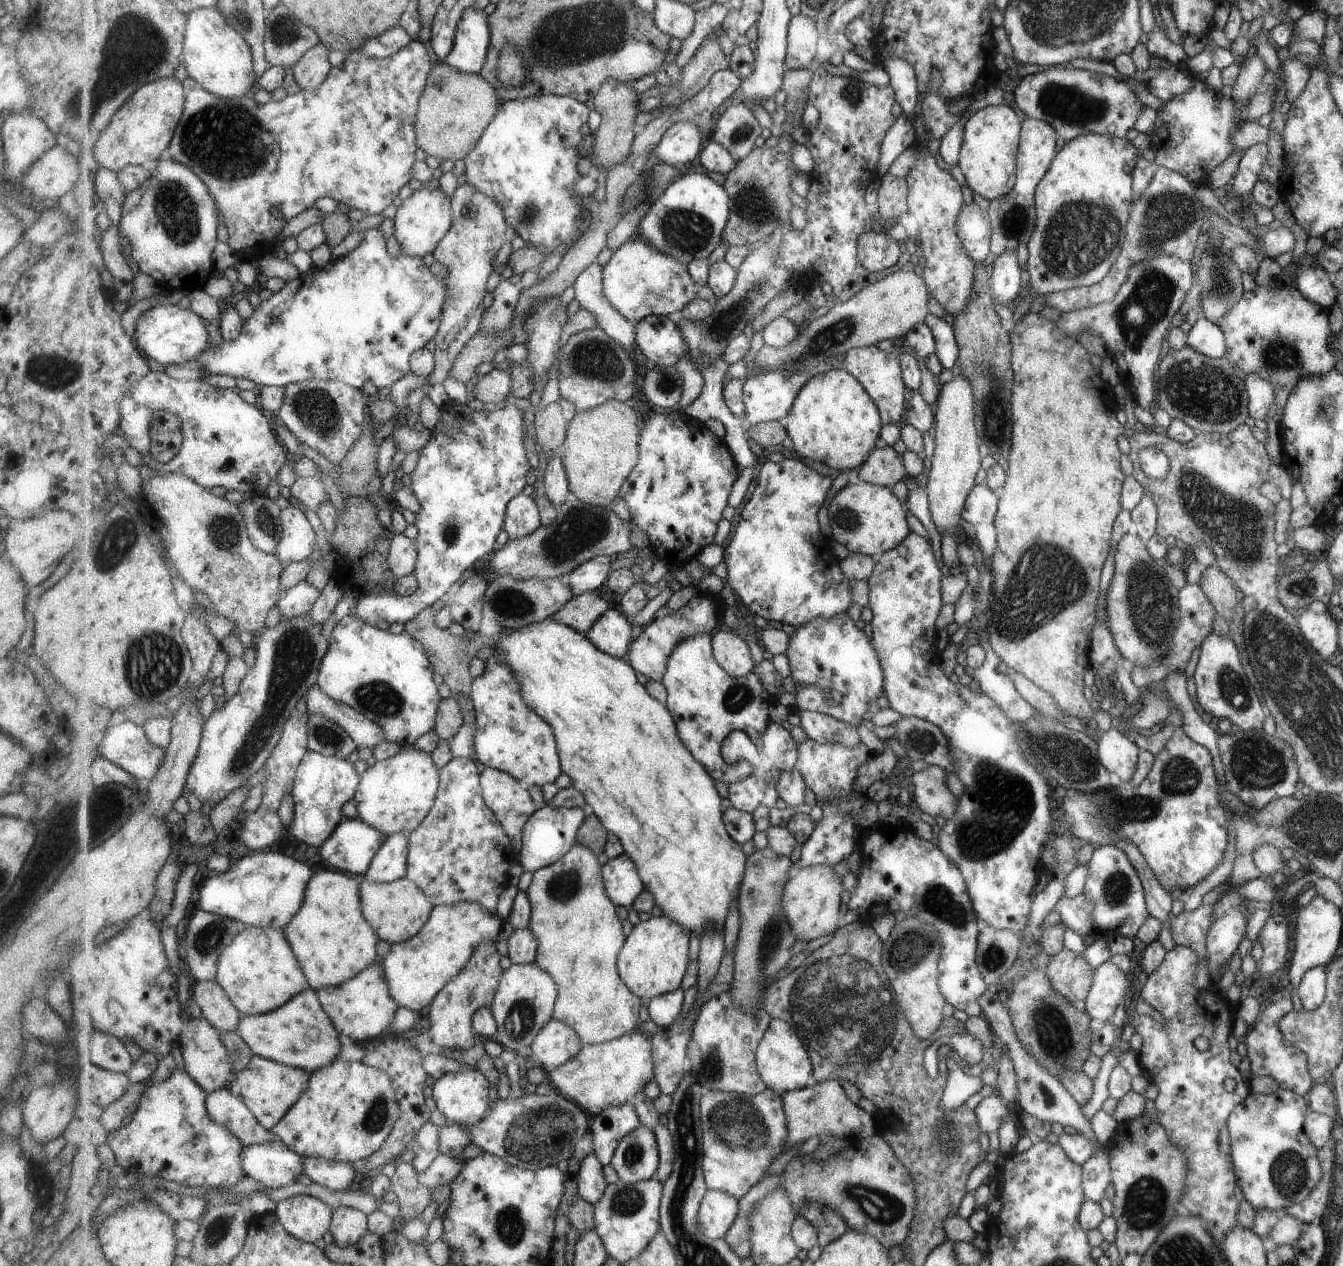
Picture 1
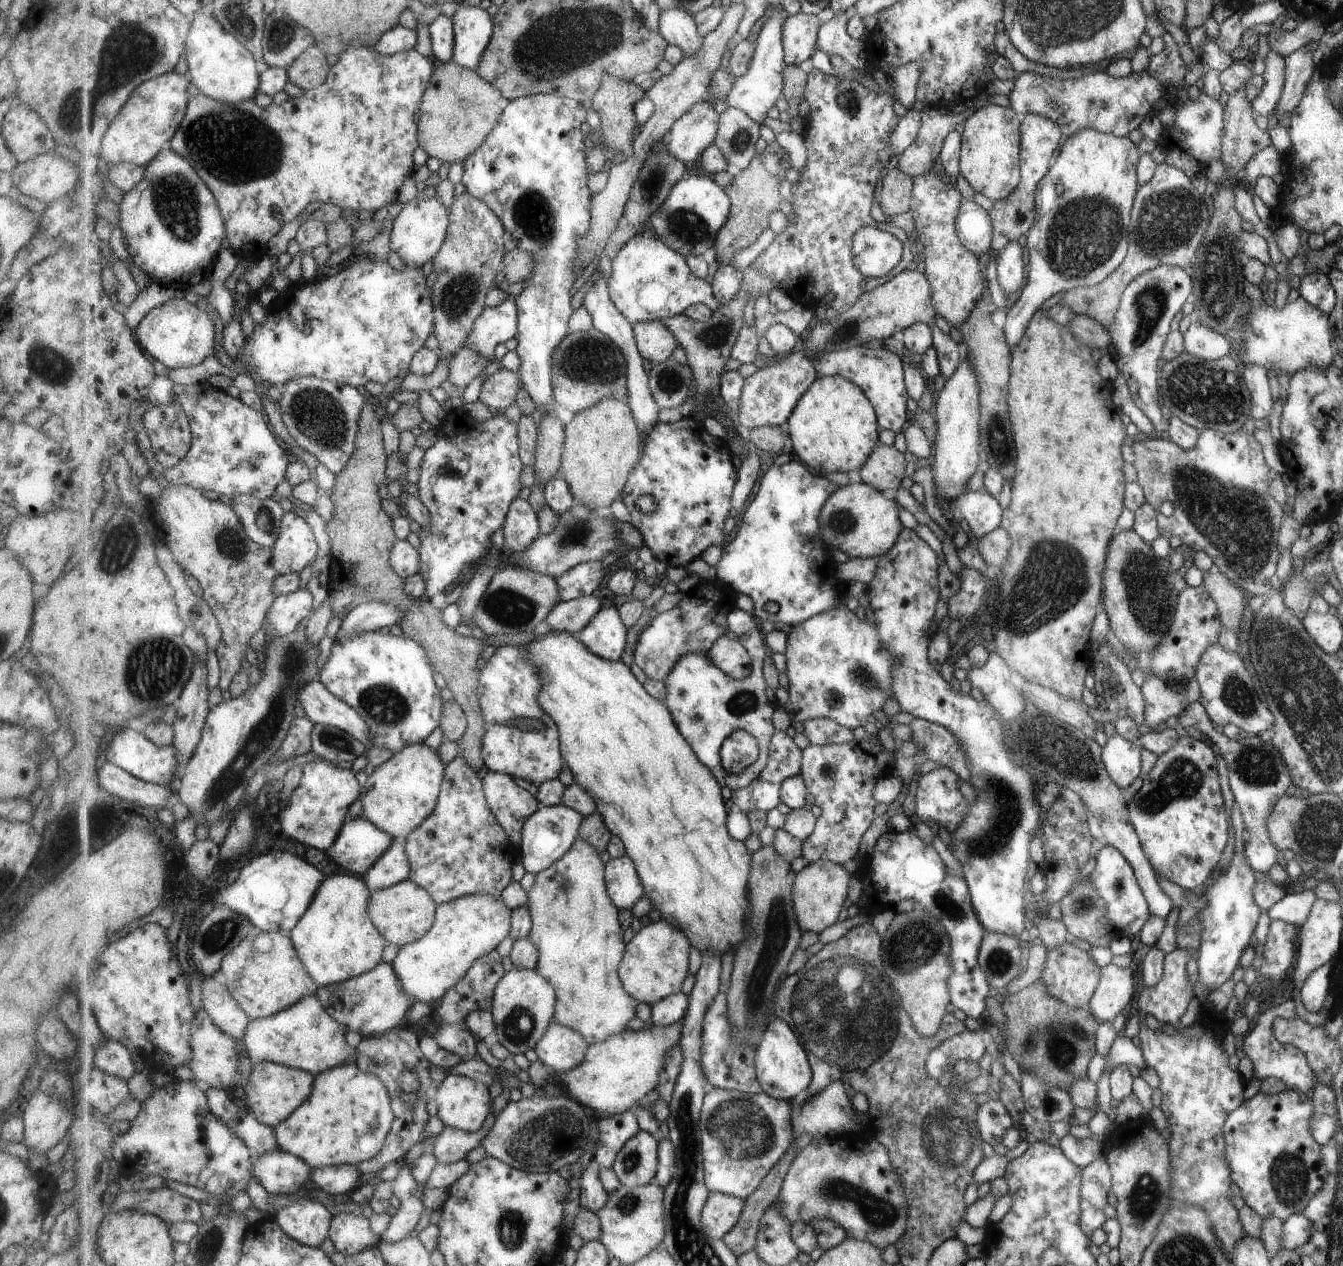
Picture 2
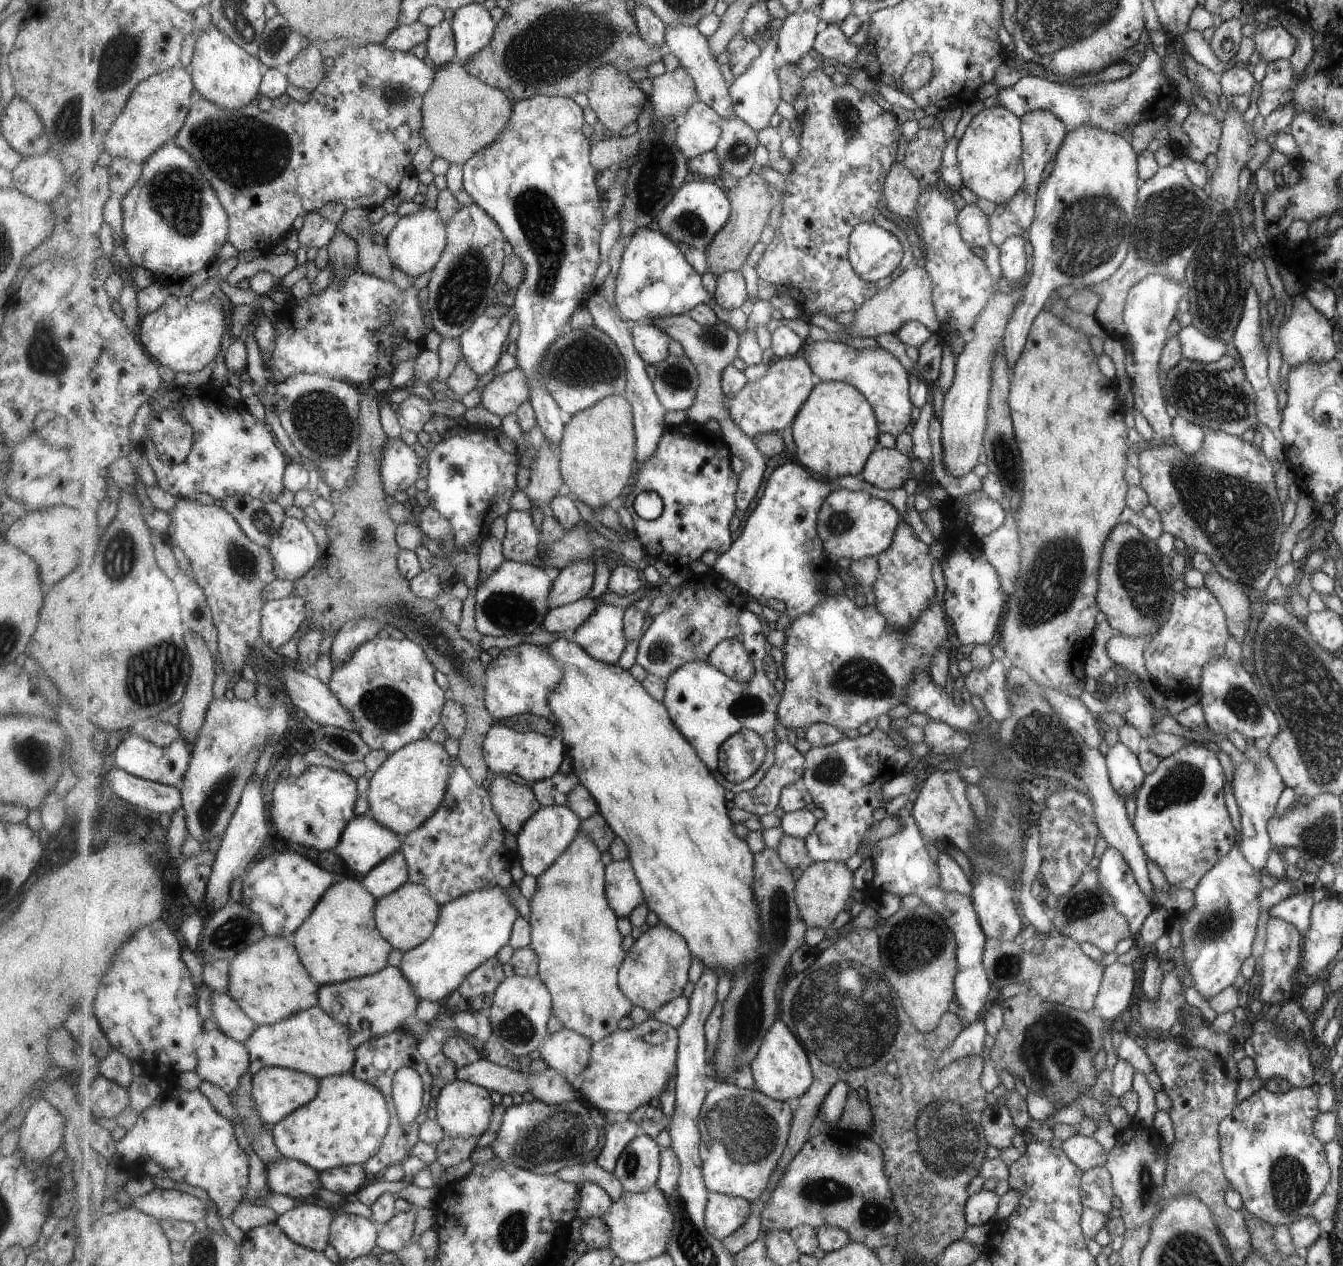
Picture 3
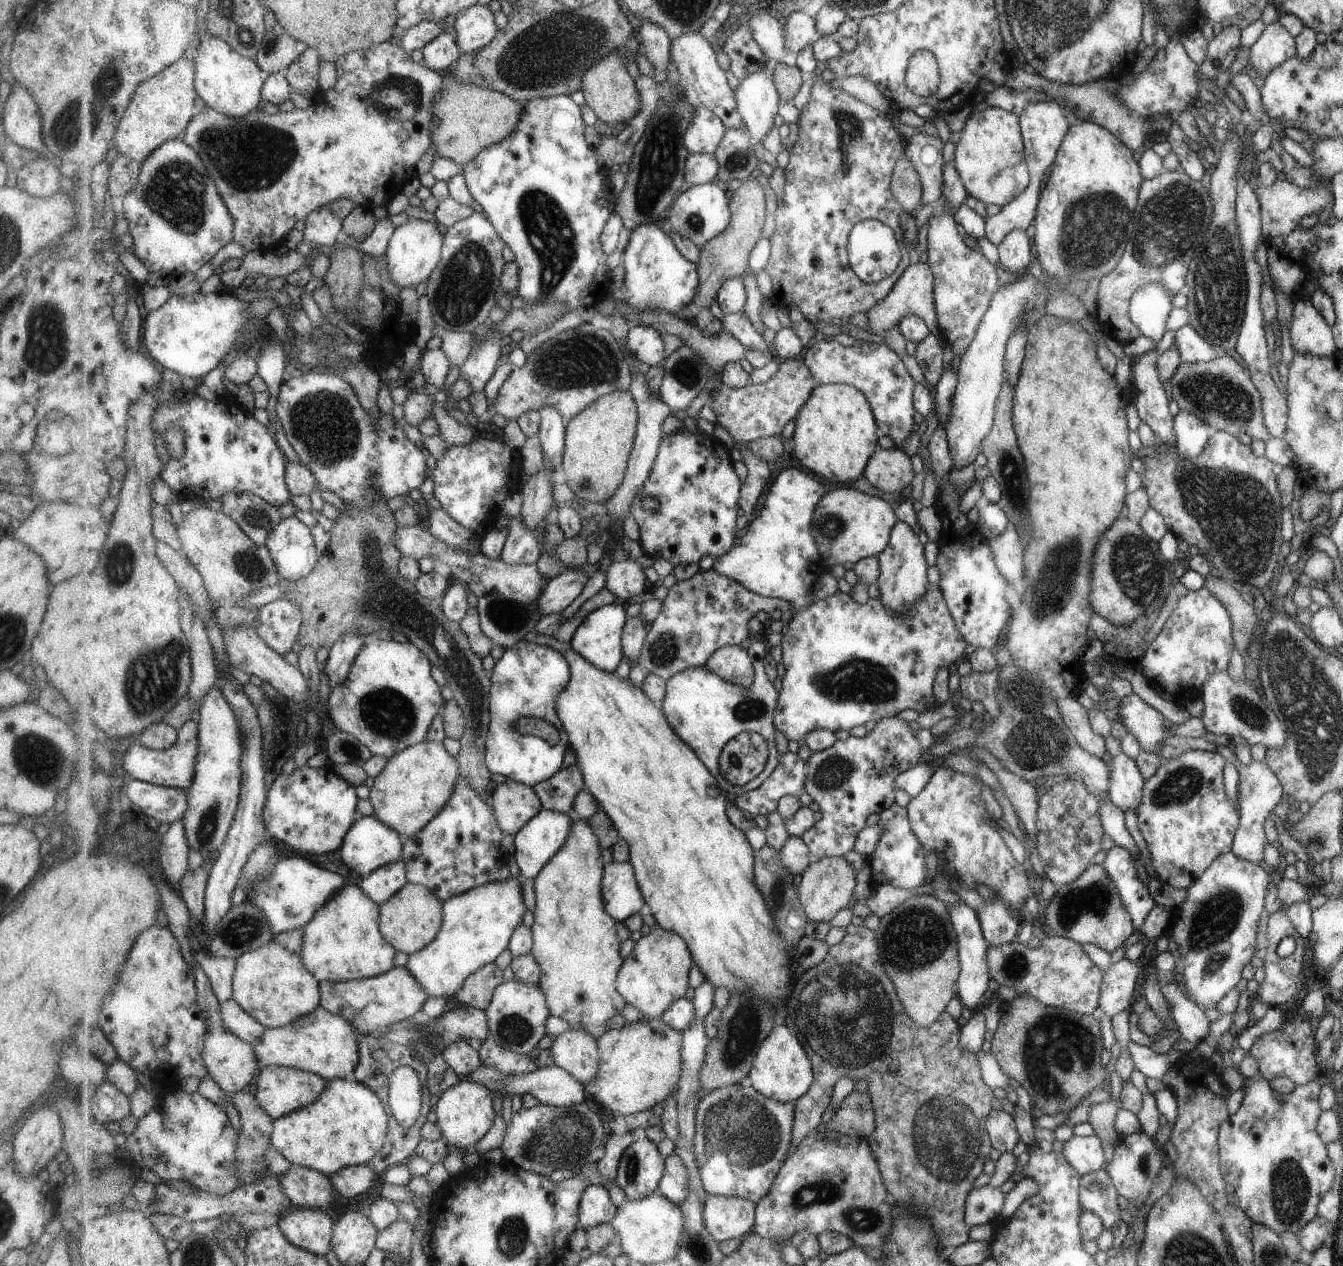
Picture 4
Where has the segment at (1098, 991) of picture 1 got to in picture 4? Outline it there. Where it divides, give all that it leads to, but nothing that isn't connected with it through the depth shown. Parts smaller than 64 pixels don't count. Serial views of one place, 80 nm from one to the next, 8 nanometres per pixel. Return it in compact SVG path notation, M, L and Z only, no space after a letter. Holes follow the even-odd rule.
M1120 959L1113 963L1102 976L1099 985L1098 1008L1110 1017L1119 1010L1127 1010L1129 998L1133 998L1135 984L1139 978L1139 968L1135 961Z

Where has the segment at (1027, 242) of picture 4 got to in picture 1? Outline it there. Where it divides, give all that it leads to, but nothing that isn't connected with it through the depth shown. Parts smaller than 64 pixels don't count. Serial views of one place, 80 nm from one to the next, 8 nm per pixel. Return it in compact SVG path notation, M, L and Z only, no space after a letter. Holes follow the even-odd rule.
M1014 250L1002 252L999 256L990 258L992 268L992 293L999 304L1011 306L1022 293L1019 286L1021 270L1017 265L1017 255Z

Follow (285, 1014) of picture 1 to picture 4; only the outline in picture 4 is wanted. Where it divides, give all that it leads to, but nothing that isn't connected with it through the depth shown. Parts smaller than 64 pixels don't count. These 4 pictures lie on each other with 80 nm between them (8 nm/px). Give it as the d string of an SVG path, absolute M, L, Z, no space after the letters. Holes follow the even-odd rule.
M320 1006L286 1027L266 1028L260 1043L254 1046L261 1068L295 1067L331 1079L352 1078L360 1063L360 1032L352 1021Z

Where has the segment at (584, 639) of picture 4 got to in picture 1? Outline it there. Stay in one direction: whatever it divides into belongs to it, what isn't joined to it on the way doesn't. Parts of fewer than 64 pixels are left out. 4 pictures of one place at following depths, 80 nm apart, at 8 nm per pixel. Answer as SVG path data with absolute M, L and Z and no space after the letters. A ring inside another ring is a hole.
M618 606L608 608L586 635L603 652L618 659L627 659L639 632L630 619Z

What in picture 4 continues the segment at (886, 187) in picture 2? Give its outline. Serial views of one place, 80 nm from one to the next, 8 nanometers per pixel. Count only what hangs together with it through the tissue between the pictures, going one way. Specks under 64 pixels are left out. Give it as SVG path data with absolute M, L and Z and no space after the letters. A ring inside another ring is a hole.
M903 157L895 164L891 177L892 197L905 212L914 212L920 204L922 186L913 164Z

